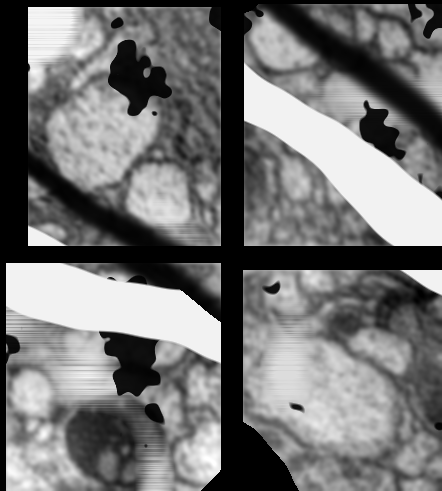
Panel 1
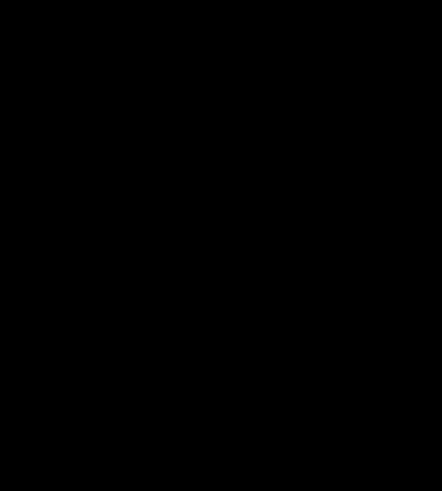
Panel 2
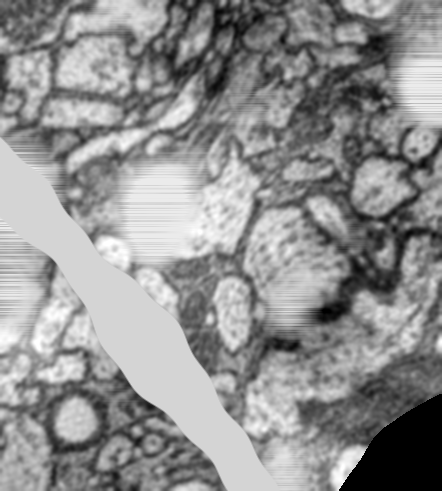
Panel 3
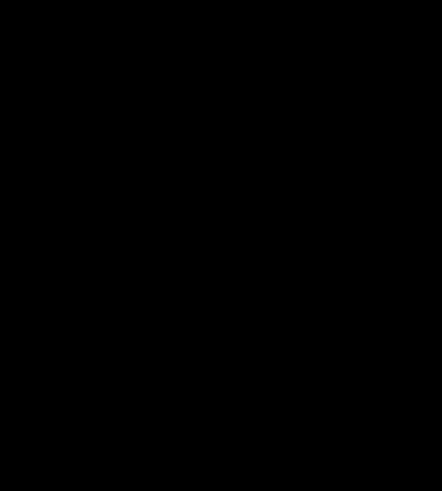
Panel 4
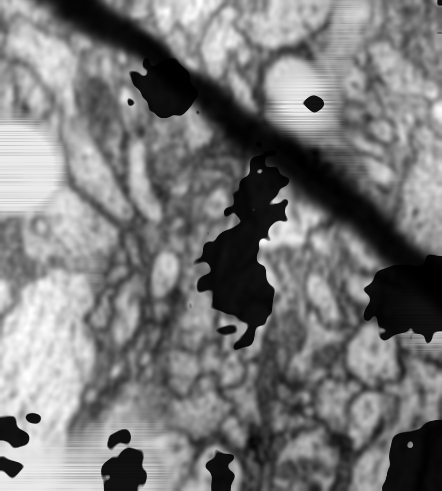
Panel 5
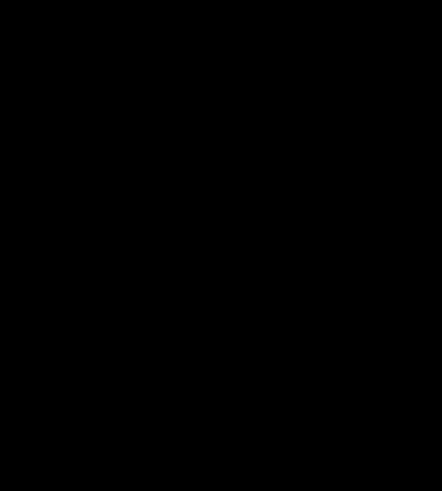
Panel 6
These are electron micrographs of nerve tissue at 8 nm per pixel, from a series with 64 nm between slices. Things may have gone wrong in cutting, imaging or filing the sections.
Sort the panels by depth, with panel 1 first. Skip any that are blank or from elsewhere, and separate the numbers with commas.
1, 3, 5

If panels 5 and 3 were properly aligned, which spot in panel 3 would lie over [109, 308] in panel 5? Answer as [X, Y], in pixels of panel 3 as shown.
[180, 29]

